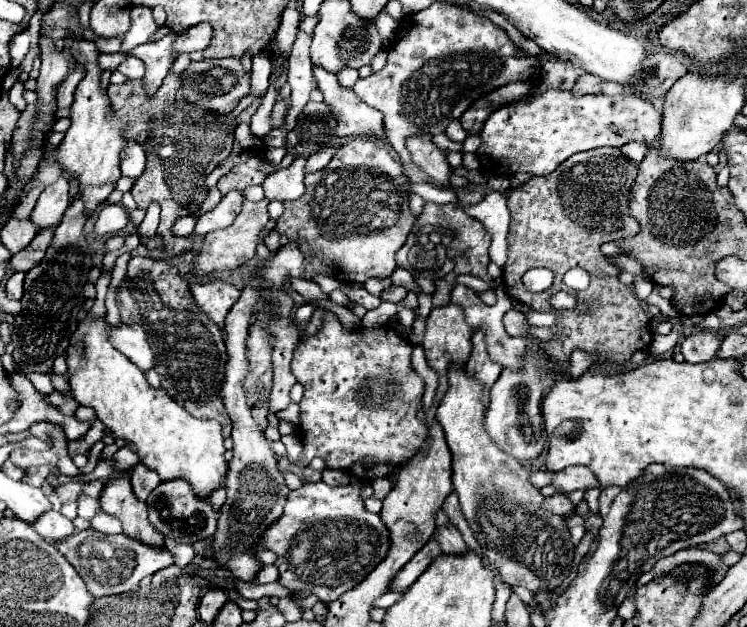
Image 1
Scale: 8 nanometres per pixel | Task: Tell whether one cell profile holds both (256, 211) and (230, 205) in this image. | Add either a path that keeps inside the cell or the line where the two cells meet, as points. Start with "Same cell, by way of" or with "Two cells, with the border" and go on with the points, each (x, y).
Two cells, with the border (204, 236), (208, 232), (228, 228), (228, 226), (230, 226), (230, 224), (232, 224), (232, 222), (234, 221), (234, 218), (240, 213), (244, 197)

